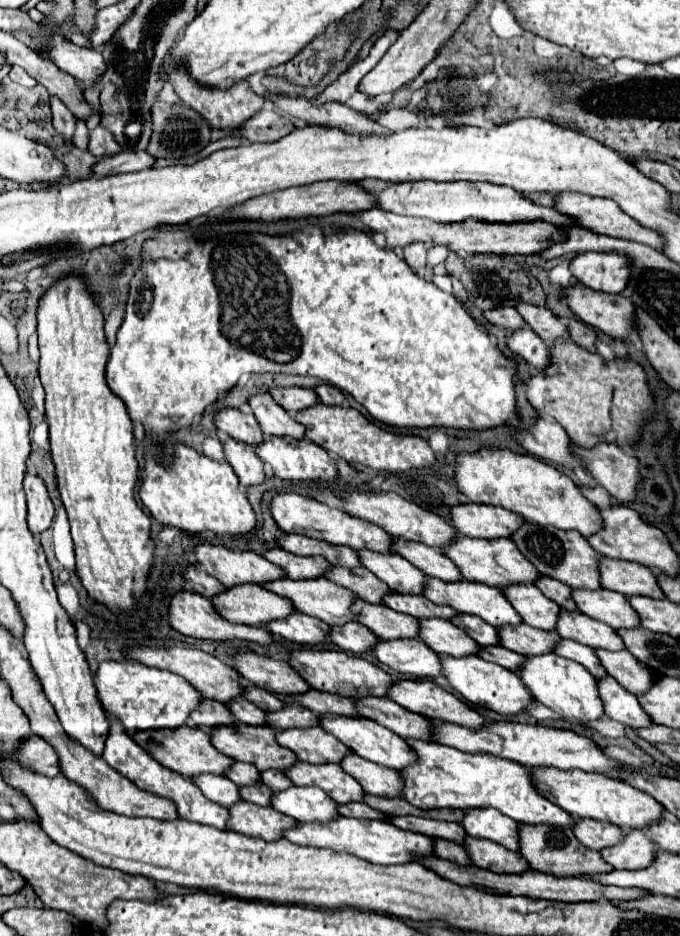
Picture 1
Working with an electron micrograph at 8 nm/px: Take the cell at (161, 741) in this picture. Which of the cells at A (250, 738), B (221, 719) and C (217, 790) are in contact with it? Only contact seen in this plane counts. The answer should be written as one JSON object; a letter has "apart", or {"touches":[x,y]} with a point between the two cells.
{"A":{"touches":[218,749]},"B":{"touches":[199,727]},"C":{"touches":[208,773]}}

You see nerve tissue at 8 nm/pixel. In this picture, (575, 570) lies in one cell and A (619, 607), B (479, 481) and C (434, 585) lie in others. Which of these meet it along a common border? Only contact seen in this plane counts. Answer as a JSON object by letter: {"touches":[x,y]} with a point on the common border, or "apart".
{"A":{"touches":[587,589]},"B":{"touches":[557,528]},"C":"apart"}

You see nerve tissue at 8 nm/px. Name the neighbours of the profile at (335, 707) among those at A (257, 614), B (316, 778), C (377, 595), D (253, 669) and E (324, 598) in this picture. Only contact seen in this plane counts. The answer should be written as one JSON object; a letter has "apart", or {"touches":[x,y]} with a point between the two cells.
{"A":"apart","B":"apart","C":"apart","D":{"touches":[296,695]},"E":"apart"}

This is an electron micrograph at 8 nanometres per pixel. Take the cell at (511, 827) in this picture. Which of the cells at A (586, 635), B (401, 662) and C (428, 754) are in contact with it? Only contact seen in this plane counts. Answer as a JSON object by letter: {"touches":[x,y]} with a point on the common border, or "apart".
{"A":"apart","B":"apart","C":{"touches":[496,810]}}

